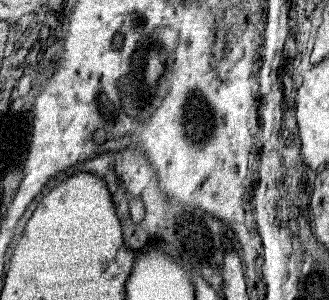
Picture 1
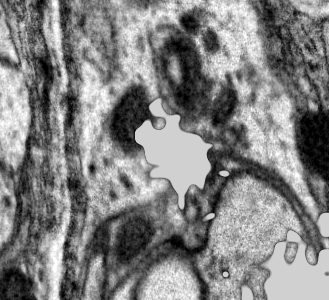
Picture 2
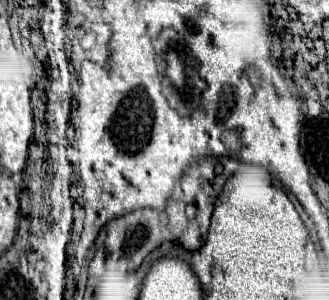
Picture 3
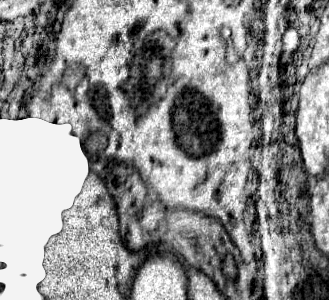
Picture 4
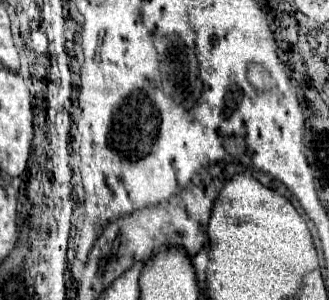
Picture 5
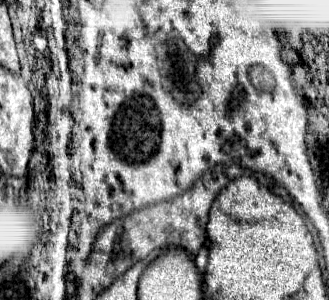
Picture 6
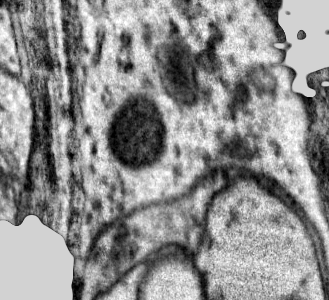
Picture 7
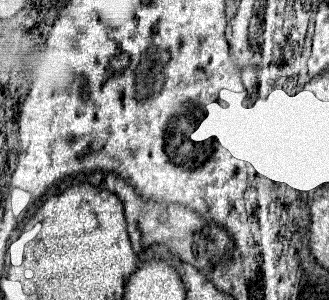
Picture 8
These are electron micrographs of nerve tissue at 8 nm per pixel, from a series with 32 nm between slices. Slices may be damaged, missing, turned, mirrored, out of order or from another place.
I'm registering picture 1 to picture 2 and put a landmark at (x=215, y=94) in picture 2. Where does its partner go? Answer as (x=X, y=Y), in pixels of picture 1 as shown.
(x=113, y=94)

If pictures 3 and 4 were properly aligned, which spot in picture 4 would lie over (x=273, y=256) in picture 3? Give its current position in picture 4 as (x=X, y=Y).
(x=55, y=256)

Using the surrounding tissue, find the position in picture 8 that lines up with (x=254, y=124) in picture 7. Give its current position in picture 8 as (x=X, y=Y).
(x=74, y=124)

